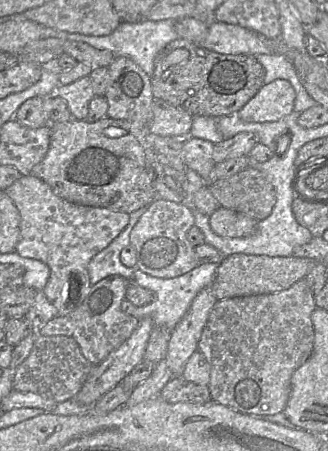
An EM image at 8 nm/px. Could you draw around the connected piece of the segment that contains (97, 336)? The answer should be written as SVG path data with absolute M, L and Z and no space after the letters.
M108 276L91 285L83 303L73 312L56 316L38 332L42 336L68 336L79 345L83 356L93 366L101 364L112 351L121 346L137 328L139 320L122 312L121 303L125 299L128 280L121 276Z

